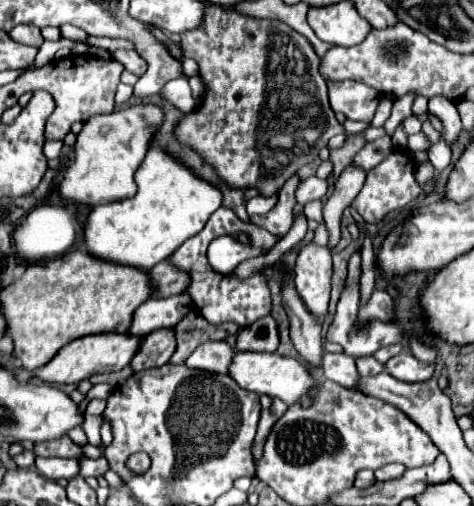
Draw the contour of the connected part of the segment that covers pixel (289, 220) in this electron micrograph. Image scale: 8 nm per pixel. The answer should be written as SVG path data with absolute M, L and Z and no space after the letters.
M294 175L294 177L290 177L284 183L282 191L278 191L280 199L278 199L276 207L268 215L264 215L264 217L258 217L258 215L250 217L250 221L258 223L258 225L262 225L262 227L266 227L270 231L274 231L274 235L278 235L278 237L284 237L290 231L292 223L294 223L294 217L290 215L290 207L296 201L296 197L294 197L296 185L298 185L298 177Z

